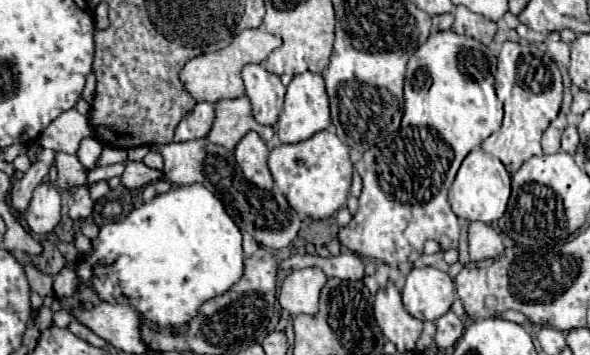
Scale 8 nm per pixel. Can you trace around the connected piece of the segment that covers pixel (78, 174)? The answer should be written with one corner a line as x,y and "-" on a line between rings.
59,151
57,157
55,157
55,167
57,167
57,171
59,171
57,185
59,185
61,189
81,187
81,185
87,183
87,171
83,169
83,165
79,163
77,157

